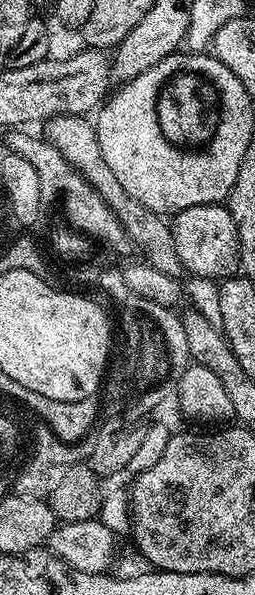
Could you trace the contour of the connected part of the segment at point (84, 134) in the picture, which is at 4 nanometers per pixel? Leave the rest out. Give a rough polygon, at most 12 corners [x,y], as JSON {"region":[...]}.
{"region":[[55,116],[45,137],[163,274],[186,272],[170,224],[132,199],[103,160],[94,124]]}

